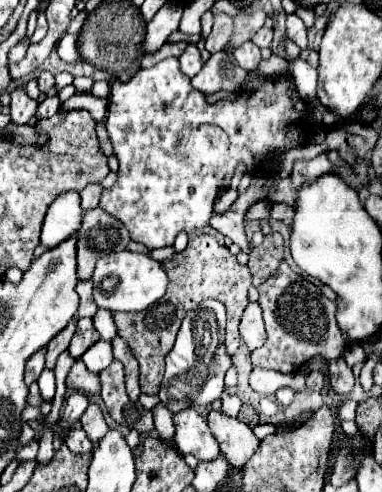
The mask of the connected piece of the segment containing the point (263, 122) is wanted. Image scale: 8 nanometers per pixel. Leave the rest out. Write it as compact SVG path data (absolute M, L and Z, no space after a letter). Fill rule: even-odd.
M167 58L167 60L159 62L157 66L153 66L153 68L149 68L149 70L139 70L139 72L137 72L131 80L127 80L127 82L115 80L115 82L111 84L111 102L109 102L109 108L107 108L107 122L105 122L105 124L107 124L109 140L111 140L111 144L113 144L113 152L115 152L115 156L117 156L117 160L119 160L119 172L117 172L119 178L117 178L117 182L115 182L109 190L103 190L103 196L101 196L101 204L99 204L99 206L101 206L107 214L111 214L111 216L115 216L117 220L121 220L123 226L127 226L131 240L135 240L135 242L147 246L149 250L153 250L153 248L163 248L163 246L171 246L173 240L175 240L175 236L177 236L181 230L185 230L187 234L191 234L191 232L201 230L203 226L207 226L207 222L209 222L209 218L211 218L211 214L213 214L213 202L215 202L215 198L217 198L217 192L219 192L221 188L229 188L233 170L235 170L235 166L237 166L239 162L245 162L249 170L261 168L261 164L267 160L269 154L277 154L277 156L279 156L279 154L287 152L289 148L295 148L295 146L303 144L305 138L303 138L303 134L301 134L301 128L291 128L291 126L297 126L297 124L305 122L305 118L307 118L305 102L299 98L299 94L297 94L297 90L295 90L295 82L293 82L293 78L291 78L289 74L283 74L283 76L279 76L279 78L267 80L267 82L263 84L263 88L259 88L253 96L241 96L237 102L229 102L229 100L217 102L217 104L213 104L213 106L209 106L209 104L205 102L205 96L199 94L199 90L195 90L195 88L191 86L191 80L189 80L187 76L181 74L181 70L179 70L179 60L177 60L177 58Z

